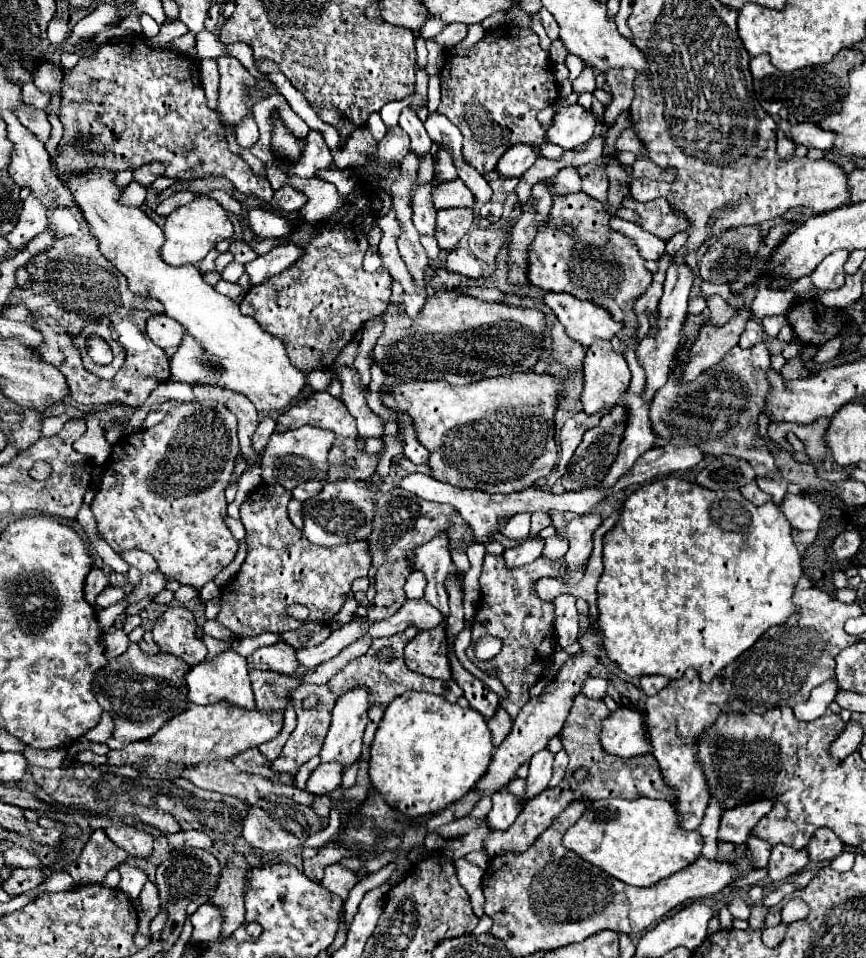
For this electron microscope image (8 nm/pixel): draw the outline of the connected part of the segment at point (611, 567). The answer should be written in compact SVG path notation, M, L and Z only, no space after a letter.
M664 477L654 483L646 483L624 501L624 509L618 523L612 527L608 535L604 535L604 573L598 583L598 611L600 611L600 629L604 635L604 651L630 677L662 675L668 679L678 679L684 675L686 669L692 667L698 671L704 683L710 683L720 669L724 669L746 649L750 649L770 627L782 625L784 621L788 621L790 615L798 613L796 605L792 603L792 595L800 577L802 577L802 557L798 555L796 545L792 541L790 523L772 501L756 507L754 503L744 499L740 491L710 491L696 483L680 481L676 477Z

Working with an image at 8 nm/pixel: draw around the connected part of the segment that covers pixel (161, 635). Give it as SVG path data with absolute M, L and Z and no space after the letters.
M170 607L154 623L152 635L162 651L172 653L178 659L186 661L190 667L194 667L208 653L204 641L196 635L198 629L200 627L190 609Z

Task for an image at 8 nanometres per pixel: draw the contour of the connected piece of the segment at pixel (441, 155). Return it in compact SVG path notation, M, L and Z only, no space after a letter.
M444 147L438 151L438 159L436 159L434 181L444 182L454 181L458 177L456 167L454 167L454 159L450 155L450 151Z

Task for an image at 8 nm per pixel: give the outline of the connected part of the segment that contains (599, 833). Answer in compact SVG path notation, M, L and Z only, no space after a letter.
M650 797L594 801L566 831L562 841L564 847L576 851L588 863L634 887L650 887L694 863L702 855L704 845L698 831L684 831L680 827L674 803Z

